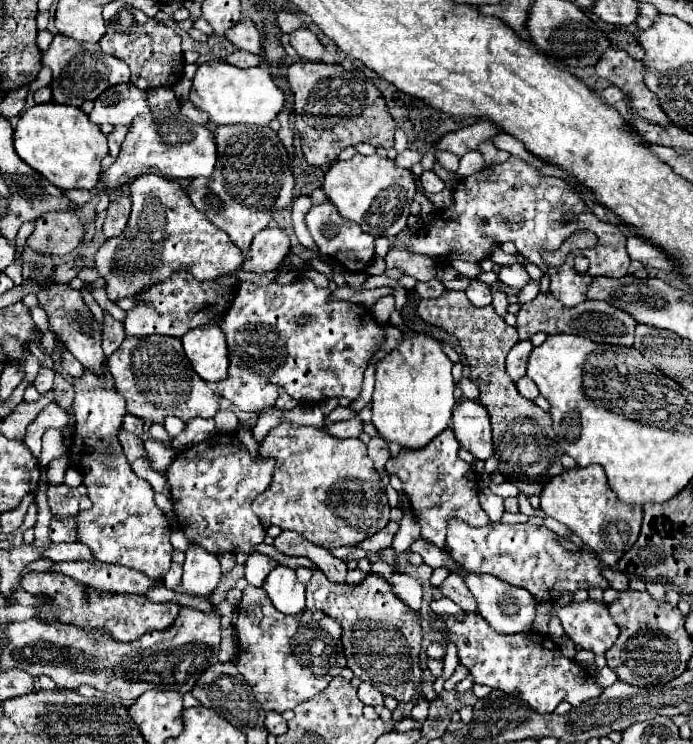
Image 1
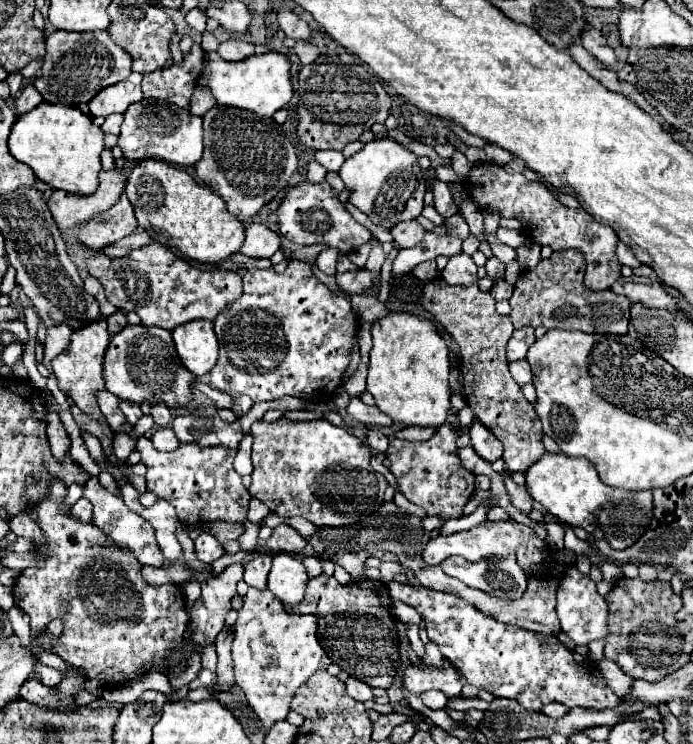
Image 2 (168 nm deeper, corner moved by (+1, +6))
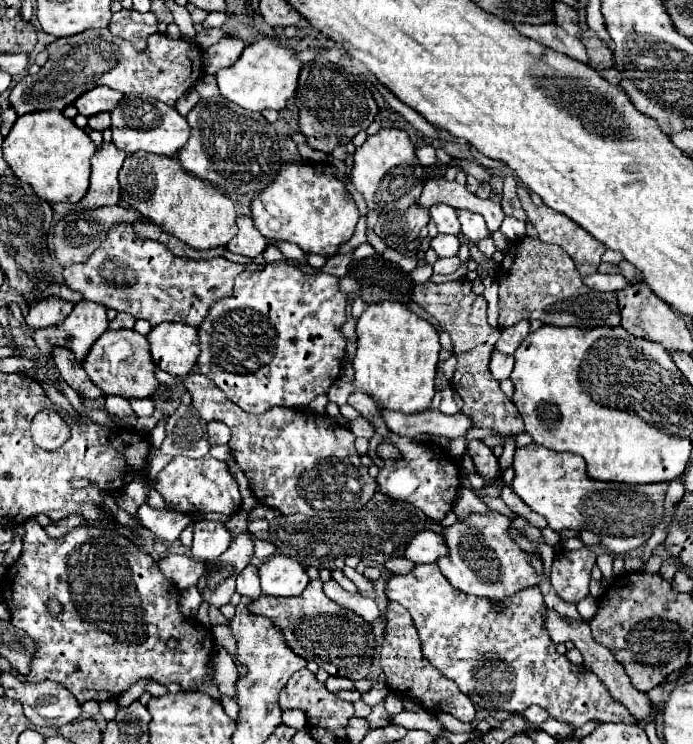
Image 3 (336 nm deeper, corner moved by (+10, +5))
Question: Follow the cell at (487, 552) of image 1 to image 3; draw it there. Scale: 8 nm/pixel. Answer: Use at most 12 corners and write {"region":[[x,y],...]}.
{"region":[[426,529],[408,543],[402,557],[436,563],[446,553],[442,535]]}

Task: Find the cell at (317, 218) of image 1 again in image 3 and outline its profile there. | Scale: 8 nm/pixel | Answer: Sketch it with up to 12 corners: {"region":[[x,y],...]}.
{"region":[[282,163],[254,195],[268,241],[332,257],[360,211],[330,163]]}

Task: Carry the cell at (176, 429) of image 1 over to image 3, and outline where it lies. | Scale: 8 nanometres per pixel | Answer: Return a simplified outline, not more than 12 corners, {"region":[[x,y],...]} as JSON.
{"region":[[150,397],[128,399],[138,417],[150,417],[154,401]]}

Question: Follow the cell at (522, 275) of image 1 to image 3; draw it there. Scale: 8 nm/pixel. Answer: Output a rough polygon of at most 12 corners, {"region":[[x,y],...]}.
{"region":[[458,209],[462,233],[478,243],[488,237],[482,215]]}

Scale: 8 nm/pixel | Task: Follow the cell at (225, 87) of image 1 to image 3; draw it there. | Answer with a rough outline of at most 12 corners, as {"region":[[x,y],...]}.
{"region":[[276,39],[244,47],[216,73],[250,111],[284,109],[302,61]]}

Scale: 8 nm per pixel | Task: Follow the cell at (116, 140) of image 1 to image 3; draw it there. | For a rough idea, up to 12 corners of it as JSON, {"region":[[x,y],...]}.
{"region":[[110,113],[88,117],[88,127],[104,131],[110,127]]}

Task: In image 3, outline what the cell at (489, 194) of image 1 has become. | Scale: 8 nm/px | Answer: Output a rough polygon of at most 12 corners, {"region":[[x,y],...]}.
{"region":[[518,199],[544,243],[560,245],[580,275],[592,275],[606,247],[572,219]]}

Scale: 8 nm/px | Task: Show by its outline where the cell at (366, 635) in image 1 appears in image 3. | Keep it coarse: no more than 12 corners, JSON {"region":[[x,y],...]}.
{"region":[[322,581],[298,597],[260,595],[302,659],[364,679],[376,651],[370,623],[330,601]]}

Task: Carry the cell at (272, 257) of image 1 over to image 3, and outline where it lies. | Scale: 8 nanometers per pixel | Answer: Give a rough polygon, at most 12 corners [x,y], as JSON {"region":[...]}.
{"region":[[246,215],[238,217],[238,235],[228,251],[256,257],[268,241]]}

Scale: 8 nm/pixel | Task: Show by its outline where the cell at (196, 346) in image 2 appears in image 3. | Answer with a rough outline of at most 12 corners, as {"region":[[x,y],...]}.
{"region":[[162,323],[146,335],[152,361],[186,377],[200,355],[192,325]]}

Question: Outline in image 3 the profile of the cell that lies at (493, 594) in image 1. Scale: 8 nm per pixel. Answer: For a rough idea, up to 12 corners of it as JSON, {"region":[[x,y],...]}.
{"region":[[488,509],[444,527],[452,587],[498,601],[540,585],[530,555]]}

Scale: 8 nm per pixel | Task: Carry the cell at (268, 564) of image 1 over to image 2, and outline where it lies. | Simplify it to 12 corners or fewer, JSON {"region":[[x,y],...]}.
{"region":[[259,554],[245,566],[245,582],[263,590],[271,554]]}

